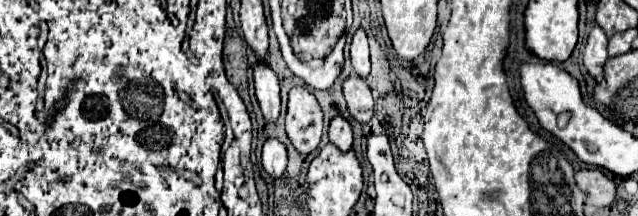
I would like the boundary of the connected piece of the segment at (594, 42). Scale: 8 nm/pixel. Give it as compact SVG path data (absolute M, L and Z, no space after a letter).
M594 26L594 30L588 36L584 54L582 54L582 62L586 66L586 70L600 82L602 80L602 66L608 60L608 38L604 34L604 30L600 26Z

